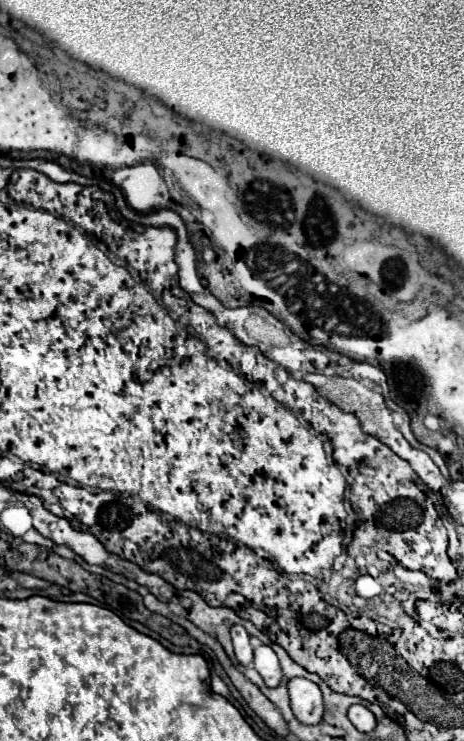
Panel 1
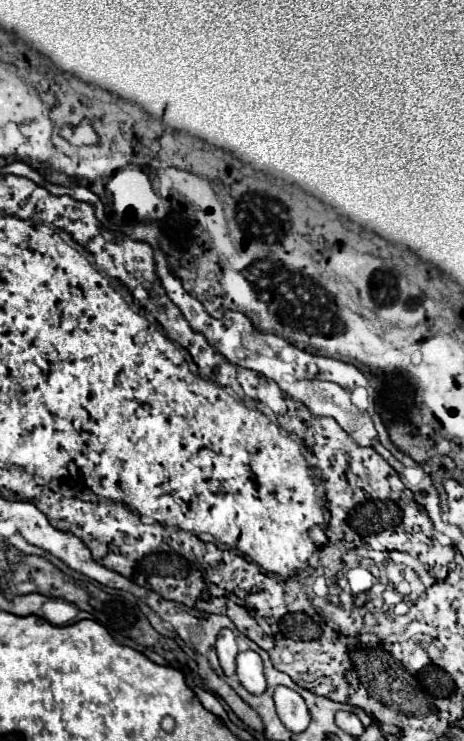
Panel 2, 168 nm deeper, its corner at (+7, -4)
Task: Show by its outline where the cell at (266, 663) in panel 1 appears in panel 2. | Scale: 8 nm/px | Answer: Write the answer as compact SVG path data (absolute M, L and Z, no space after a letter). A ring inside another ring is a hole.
M254 650L240 652L236 658L236 666L238 666L238 670L236 670L238 680L242 682L242 686L248 692L260 694L266 690L266 676L264 676L262 658Z

